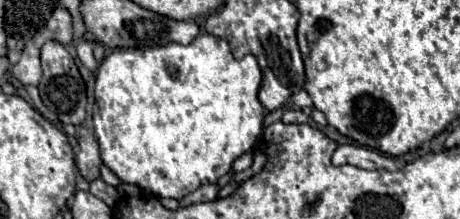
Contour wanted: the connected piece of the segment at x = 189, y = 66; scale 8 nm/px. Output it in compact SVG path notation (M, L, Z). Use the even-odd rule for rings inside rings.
M202 33L198 35L192 43L188 45L178 45L178 43L170 43L170 45L155 45L150 47L131 47L116 49L112 51L102 65L98 67L98 75L96 75L96 113L94 113L94 133L96 139L100 143L100 157L104 161L104 165L122 181L122 183L130 183L136 185L144 191L148 191L152 197L170 197L170 199L184 199L186 195L190 195L192 191L196 191L200 185L206 183L216 183L224 173L230 171L232 163L244 155L246 151L250 151L256 141L262 135L262 121L264 121L264 107L258 101L258 89L262 83L262 71L256 63L254 55L246 55L240 61L236 61L230 53L230 47L224 39L218 39L214 35Z

